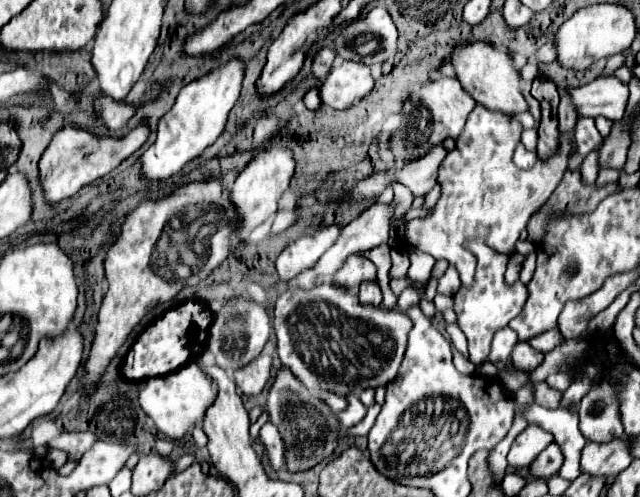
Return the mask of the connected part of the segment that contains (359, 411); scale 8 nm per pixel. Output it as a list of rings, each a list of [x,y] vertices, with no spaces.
[[[357,395],[347,397],[347,401],[349,401],[349,407],[347,407],[343,413],[339,413],[339,421],[341,421],[343,427],[353,427],[353,425],[357,425],[357,423],[365,417],[367,409],[365,409],[363,403],[357,399]]]

